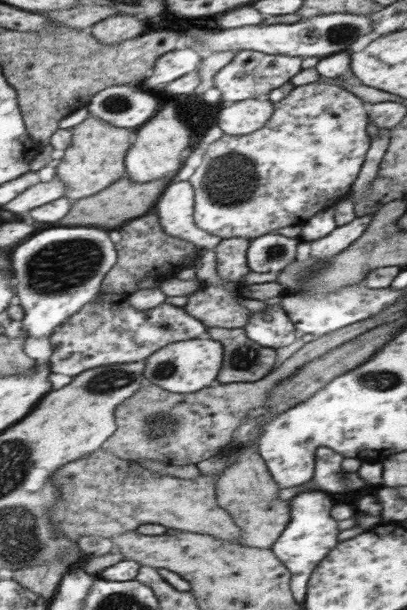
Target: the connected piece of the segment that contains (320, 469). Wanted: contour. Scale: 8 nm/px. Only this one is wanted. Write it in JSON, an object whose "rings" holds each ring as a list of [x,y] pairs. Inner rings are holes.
{"rings":[[[320,447],[316,450],[315,475],[312,477],[313,483],[317,490],[325,490],[325,492],[345,492],[339,480],[341,468],[341,454],[330,448]]]}

